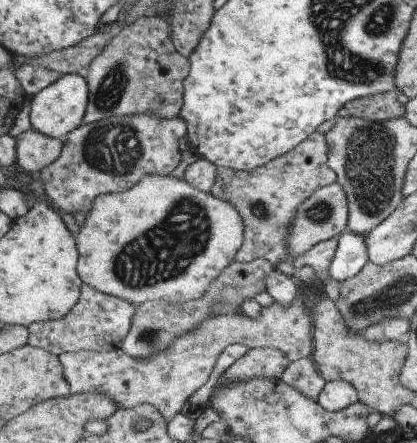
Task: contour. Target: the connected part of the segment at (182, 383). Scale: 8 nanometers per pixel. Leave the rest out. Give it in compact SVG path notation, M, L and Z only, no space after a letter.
M315 279L311 286L306 285L292 302L292 305L285 306L279 301L275 301L269 306L261 309L258 317L246 315L245 312L224 315L218 314L205 319L205 322L198 324L193 330L187 331L176 337L171 346L164 351L158 352L149 358L137 358L125 352L122 347L108 348L100 352L66 352L60 355L62 365L65 369L65 376L74 394L104 394L107 395L120 408L136 407L137 405L150 402L162 412L165 420L169 423L174 417L180 414L182 407L186 405L188 397L196 393L202 385L208 383L212 369L216 367L216 359L224 353L224 349L232 343L240 343L250 350L261 347L271 347L281 349L291 362L302 358L310 358L314 351L314 335L312 325L312 307L316 297L324 291L318 279Z

